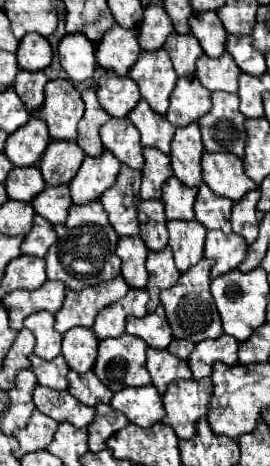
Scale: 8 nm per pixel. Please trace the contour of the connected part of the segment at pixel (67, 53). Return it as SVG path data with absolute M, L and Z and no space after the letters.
M69 33L61 39L59 61L71 81L87 81L95 71L95 45L83 33Z

